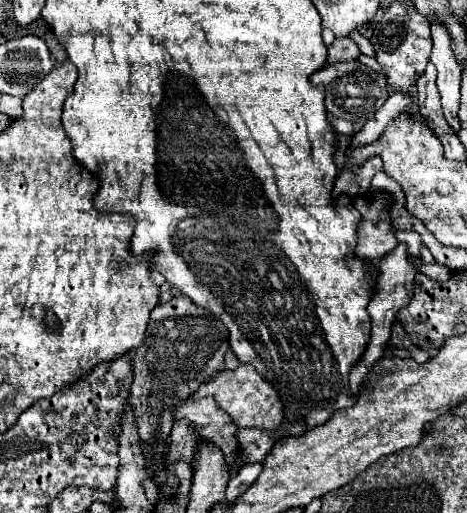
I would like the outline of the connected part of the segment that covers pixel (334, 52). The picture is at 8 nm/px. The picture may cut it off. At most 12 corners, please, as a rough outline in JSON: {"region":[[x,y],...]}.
{"region":[[335,39],[327,47],[327,63],[357,59],[351,39]]}

